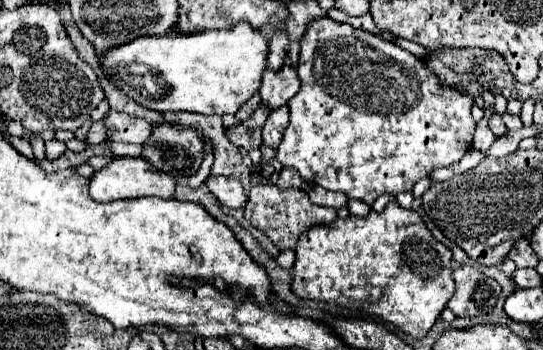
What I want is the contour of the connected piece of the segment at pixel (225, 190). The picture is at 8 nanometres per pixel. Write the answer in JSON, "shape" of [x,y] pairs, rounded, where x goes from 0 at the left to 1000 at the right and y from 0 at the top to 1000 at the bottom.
{"shape":[[[383,503],[379,509],[379,531],[383,543],[394,554],[394,566],[401,566],[401,577],[409,589],[420,594],[446,594],[453,583],[453,554],[446,537],[446,520],[431,503]]]}

